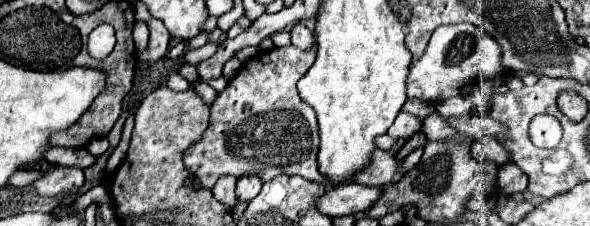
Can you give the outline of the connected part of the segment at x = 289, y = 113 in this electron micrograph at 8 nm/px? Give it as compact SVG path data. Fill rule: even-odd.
M290 45L262 51L242 63L236 77L212 101L210 125L202 139L184 151L184 165L200 177L202 187L212 189L222 175L258 175L262 181L278 175L300 175L308 181L328 183L316 163L316 151L320 147L316 115L296 91L296 83L312 67L314 55L312 51L300 51Z

